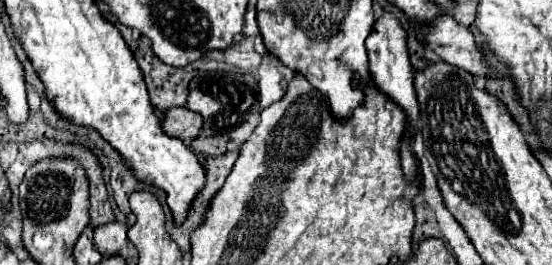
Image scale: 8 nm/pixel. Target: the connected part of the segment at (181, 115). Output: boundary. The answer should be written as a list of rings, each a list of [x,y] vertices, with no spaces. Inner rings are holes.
[[[174,107],[164,113],[164,133],[176,139],[194,139],[202,129],[202,117],[186,107]]]

